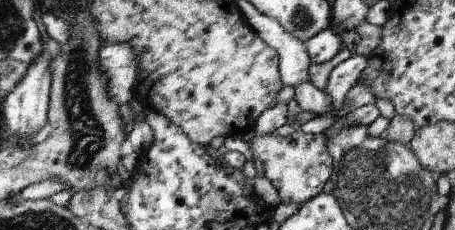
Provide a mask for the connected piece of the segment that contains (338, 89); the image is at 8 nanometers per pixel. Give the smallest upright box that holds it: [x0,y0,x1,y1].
[323,54,368,106]

